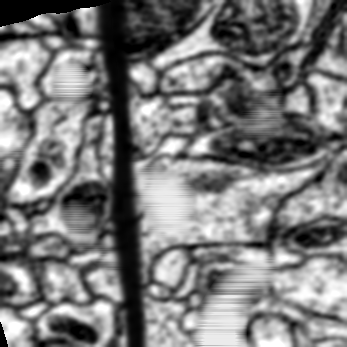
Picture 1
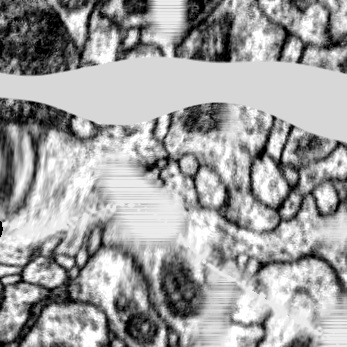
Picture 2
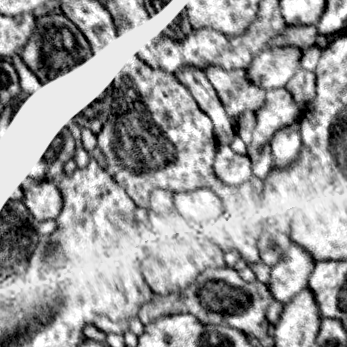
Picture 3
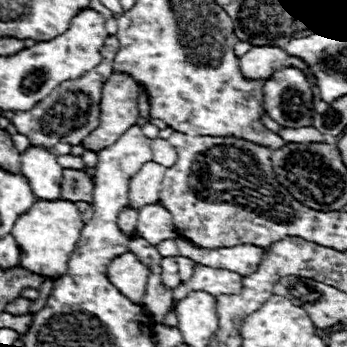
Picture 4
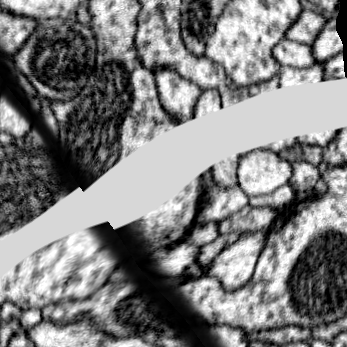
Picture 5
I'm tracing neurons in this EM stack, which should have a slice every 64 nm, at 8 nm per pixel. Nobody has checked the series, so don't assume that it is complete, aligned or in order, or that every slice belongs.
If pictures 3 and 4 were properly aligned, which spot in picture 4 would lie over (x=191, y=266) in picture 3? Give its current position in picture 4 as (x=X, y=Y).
(x=107, y=114)

